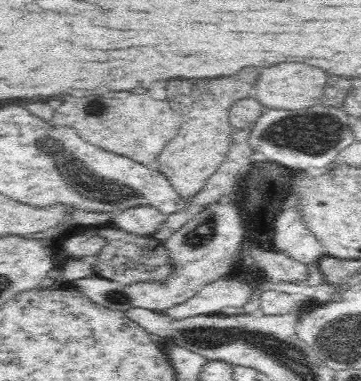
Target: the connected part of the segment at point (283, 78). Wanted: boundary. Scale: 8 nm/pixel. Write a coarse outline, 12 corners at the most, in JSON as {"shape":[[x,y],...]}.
{"shape":[[309,64],[261,72],[255,99],[269,109],[313,107],[327,76]]}

